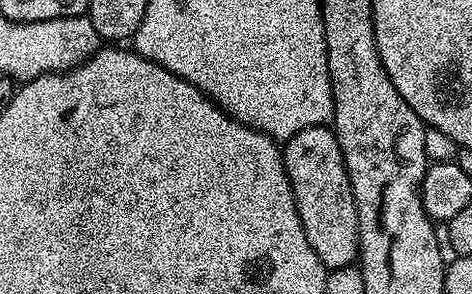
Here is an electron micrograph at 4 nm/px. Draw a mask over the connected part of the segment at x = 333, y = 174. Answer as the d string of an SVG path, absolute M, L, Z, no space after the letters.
M318 124L293 134L281 148L283 165L293 190L297 214L313 246L313 254L328 268L350 268L359 258L359 223L353 186L345 170L341 146L330 127Z

